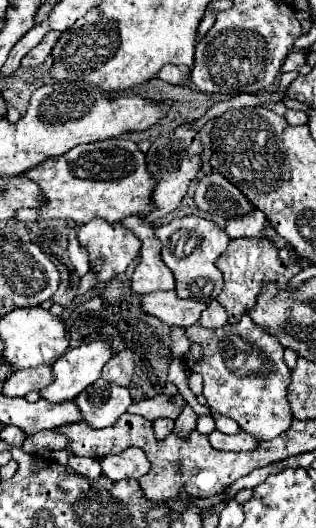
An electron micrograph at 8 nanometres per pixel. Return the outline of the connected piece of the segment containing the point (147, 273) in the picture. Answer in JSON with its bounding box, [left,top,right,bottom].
[120,217,174,293]

